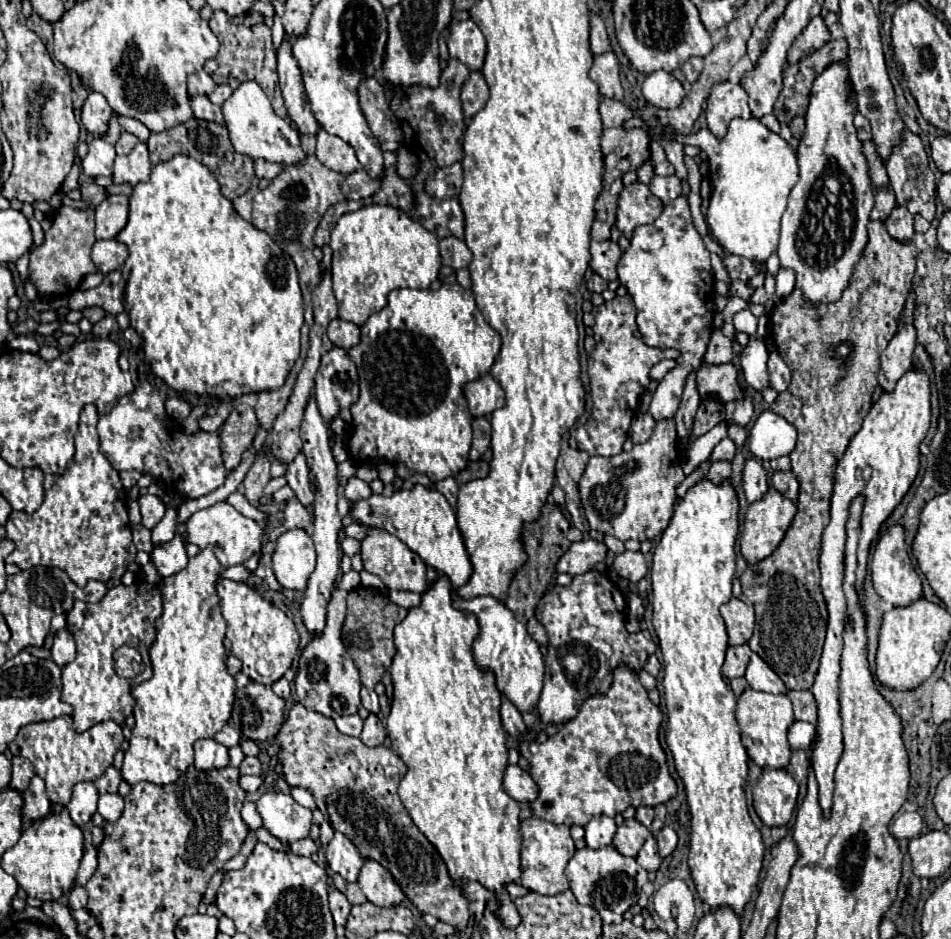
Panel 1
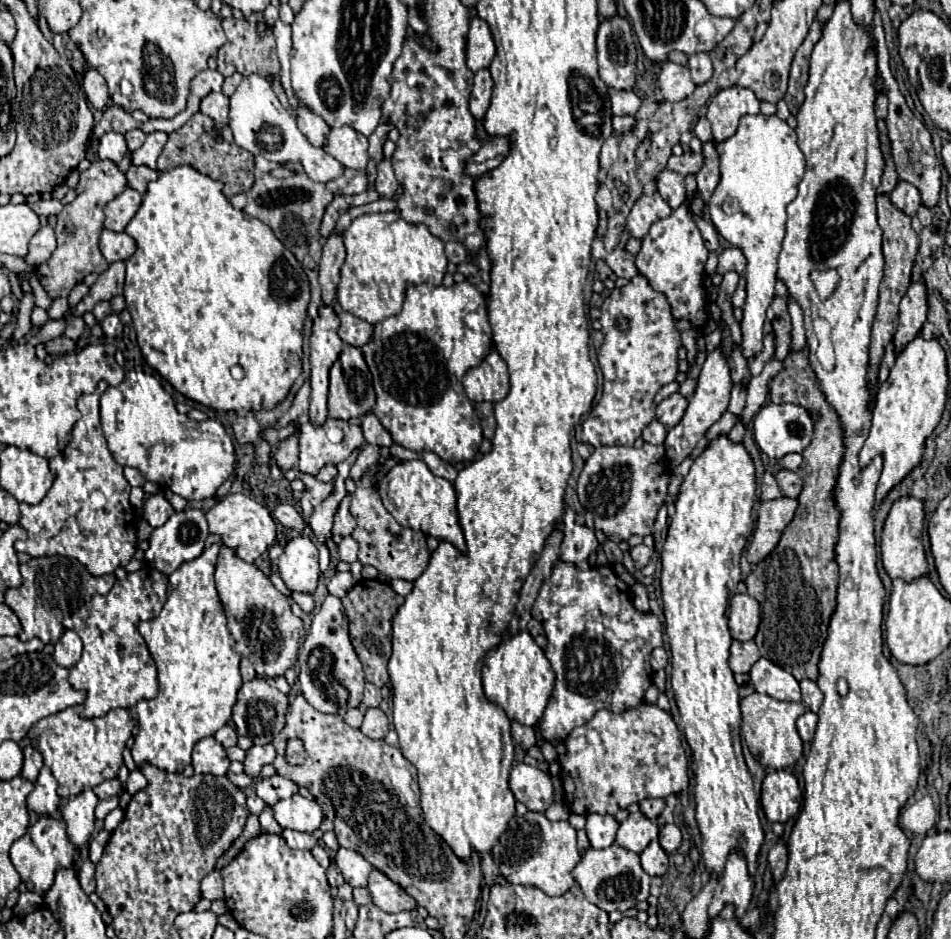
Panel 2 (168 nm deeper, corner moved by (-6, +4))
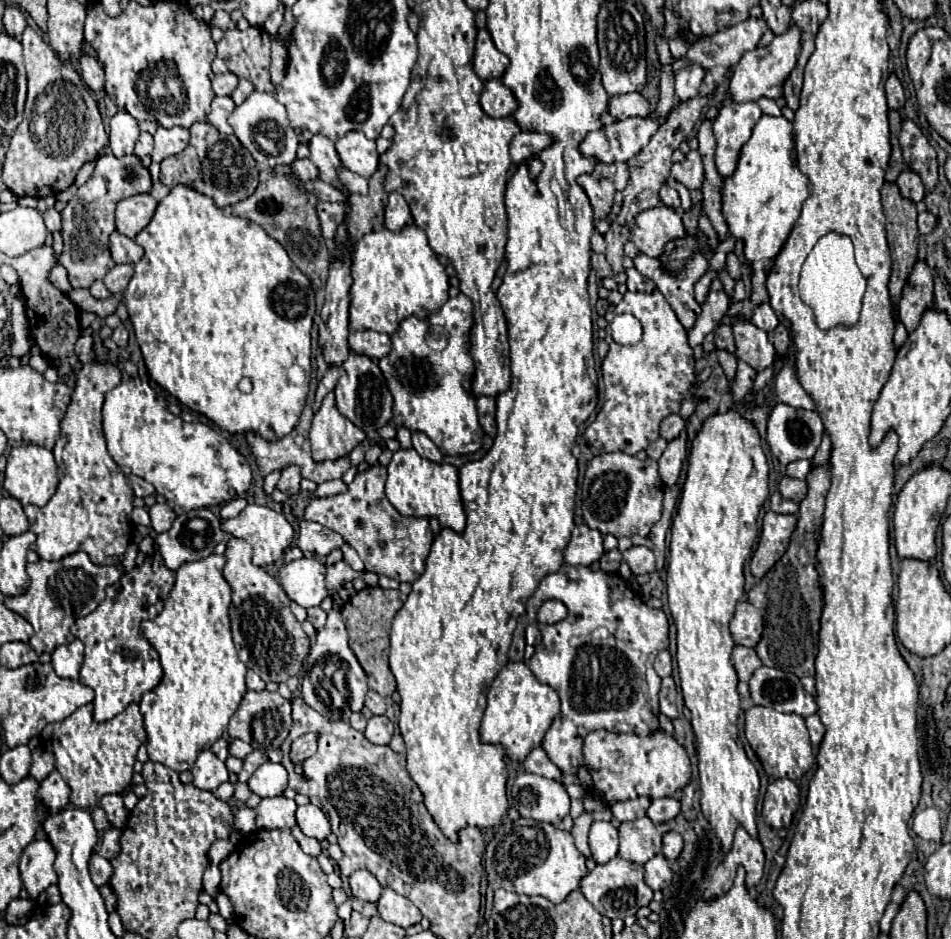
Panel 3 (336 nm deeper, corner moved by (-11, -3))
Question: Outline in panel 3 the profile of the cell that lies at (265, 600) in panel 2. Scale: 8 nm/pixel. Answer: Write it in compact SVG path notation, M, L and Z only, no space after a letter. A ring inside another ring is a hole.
M231 538L227 542L225 558L227 564L223 568L223 576L231 586L231 630L233 642L239 652L239 658L251 670L269 672L269 680L287 682L291 676L297 676L303 668L303 660L309 654L309 636L303 632L301 622L289 610L289 598L285 590L269 576L263 568L251 562L251 546L245 540Z

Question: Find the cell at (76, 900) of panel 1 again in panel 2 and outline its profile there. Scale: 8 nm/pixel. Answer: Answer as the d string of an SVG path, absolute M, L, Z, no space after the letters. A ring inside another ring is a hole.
M86 859L86 861L82 863L82 867L80 867L80 885L82 885L82 889L84 889L88 895L94 893L94 889L96 889L94 869L96 869L96 865L94 865L90 859Z

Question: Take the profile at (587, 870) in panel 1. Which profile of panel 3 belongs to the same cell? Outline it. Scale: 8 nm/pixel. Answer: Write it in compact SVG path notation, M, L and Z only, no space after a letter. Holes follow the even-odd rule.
M611 858L607 864L597 864L581 880L581 892L595 906L595 910L607 918L627 918L635 916L641 906L649 906L653 900L653 890L643 882L643 866L625 858Z

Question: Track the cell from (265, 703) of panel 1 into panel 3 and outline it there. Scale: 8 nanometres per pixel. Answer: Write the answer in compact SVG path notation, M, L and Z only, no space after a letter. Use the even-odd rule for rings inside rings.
M247 692L239 704L239 710L231 718L227 732L233 738L239 738L243 742L249 742L257 750L273 750L279 748L281 742L289 736L291 730L291 702L285 700L279 692Z

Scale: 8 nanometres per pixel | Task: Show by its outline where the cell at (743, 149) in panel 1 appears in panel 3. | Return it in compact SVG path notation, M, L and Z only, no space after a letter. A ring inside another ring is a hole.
M761 116L761 120L753 128L753 136L747 144L743 144L737 168L731 176L725 178L723 186L723 218L729 226L729 234L743 240L745 258L751 264L751 302L753 308L761 306L769 300L767 296L767 276L771 274L771 264L775 264L775 256L779 256L779 248L787 242L795 220L799 218L803 200L807 200L807 176L799 172L795 166L795 134L793 124L785 118Z

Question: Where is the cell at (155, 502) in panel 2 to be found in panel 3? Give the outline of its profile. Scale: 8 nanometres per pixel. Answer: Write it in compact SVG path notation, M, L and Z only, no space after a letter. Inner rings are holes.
M153 504L149 508L149 516L151 516L151 528L155 532L165 532L171 528L173 520L177 518L177 514L167 506L167 504Z

